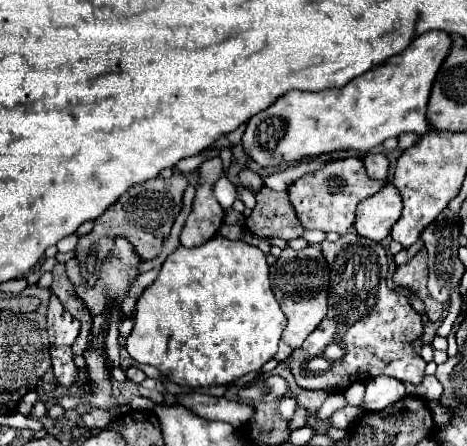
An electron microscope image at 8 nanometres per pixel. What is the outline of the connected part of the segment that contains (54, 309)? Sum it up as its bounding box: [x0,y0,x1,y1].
[47,293,79,389]

